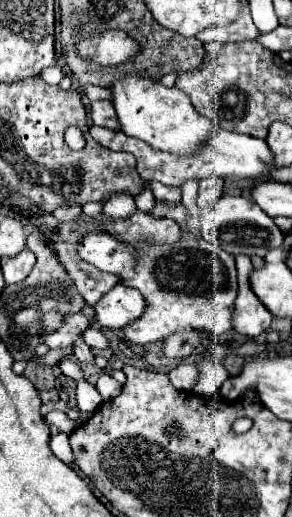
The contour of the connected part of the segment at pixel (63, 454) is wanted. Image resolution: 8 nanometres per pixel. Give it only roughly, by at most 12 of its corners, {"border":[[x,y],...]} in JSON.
{"border":[[51,435],[51,451],[67,465],[73,465],[69,435]]}

